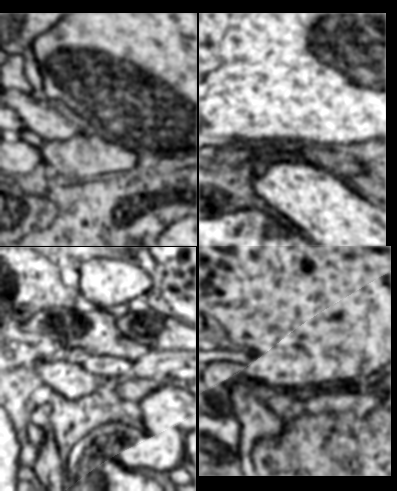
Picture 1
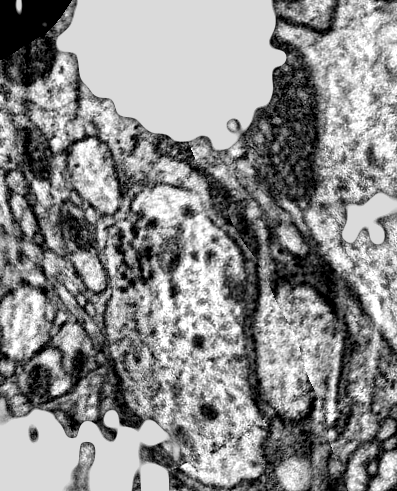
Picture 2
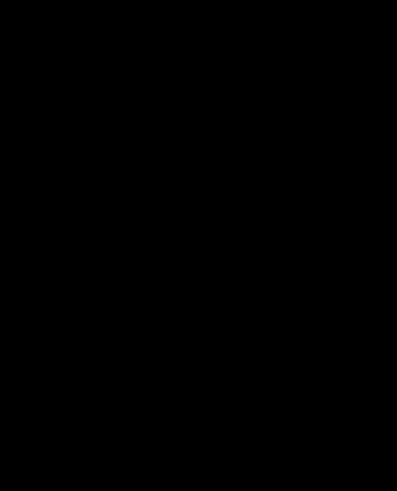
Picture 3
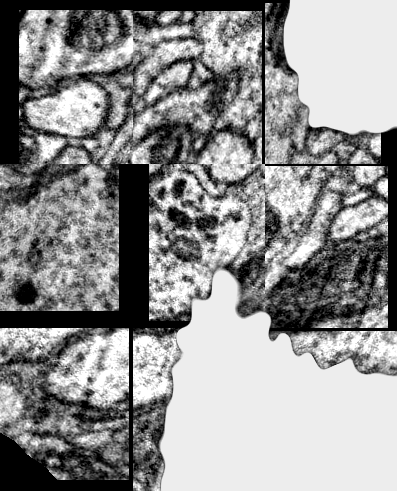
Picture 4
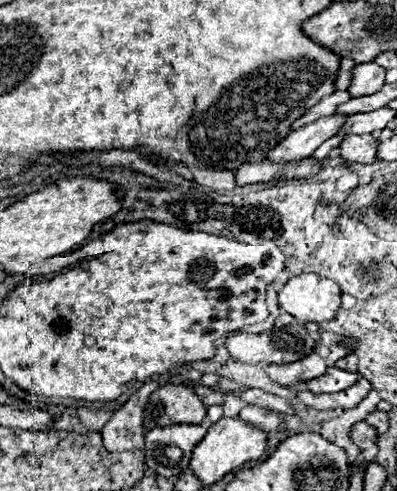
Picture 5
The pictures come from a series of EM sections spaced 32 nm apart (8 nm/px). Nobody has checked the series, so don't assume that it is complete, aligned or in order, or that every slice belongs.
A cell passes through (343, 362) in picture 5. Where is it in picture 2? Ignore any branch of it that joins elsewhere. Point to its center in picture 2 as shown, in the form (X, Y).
(16, 180)

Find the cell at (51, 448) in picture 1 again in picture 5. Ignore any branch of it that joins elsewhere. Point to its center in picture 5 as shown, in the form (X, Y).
(376, 476)

